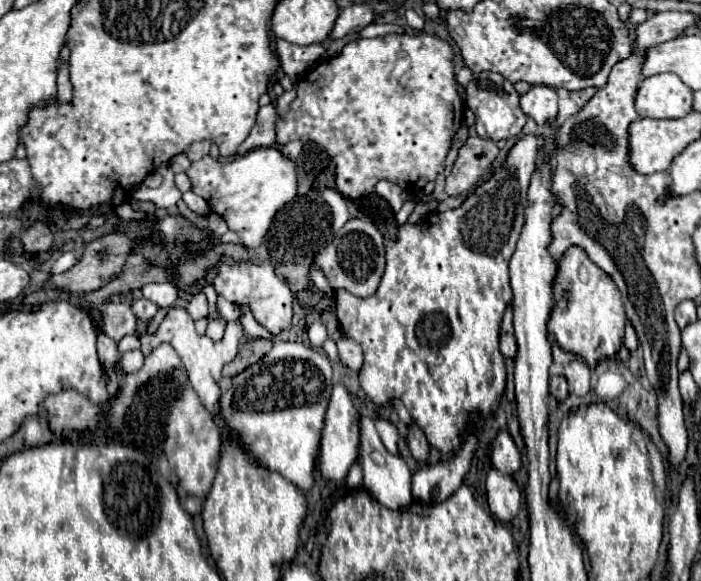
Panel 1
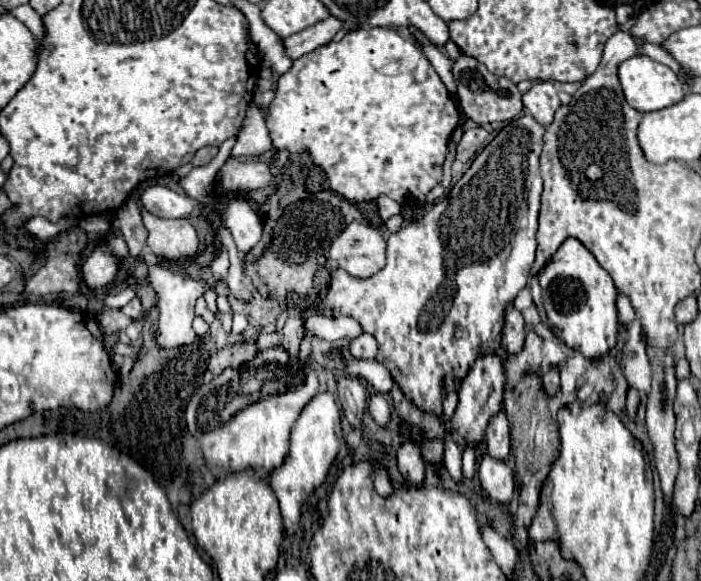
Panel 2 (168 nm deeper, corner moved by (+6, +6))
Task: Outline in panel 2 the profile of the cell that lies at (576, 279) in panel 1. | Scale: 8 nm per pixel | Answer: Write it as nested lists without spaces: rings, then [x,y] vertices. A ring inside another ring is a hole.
[[[566,238],[552,260],[538,274],[542,304],[548,326],[558,330],[568,348],[582,352],[584,358],[600,358],[616,346],[618,338],[618,290],[610,274],[596,262],[592,252],[576,238]]]

